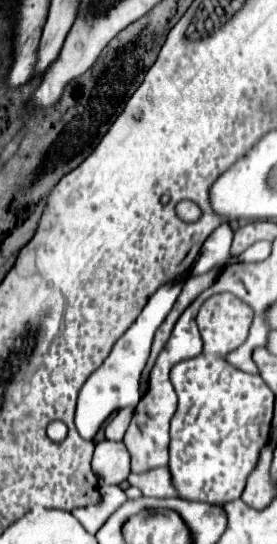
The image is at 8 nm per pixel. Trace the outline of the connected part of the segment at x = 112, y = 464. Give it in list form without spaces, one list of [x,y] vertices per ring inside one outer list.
[[[98,442],[92,468],[130,468],[130,454],[122,442]]]

